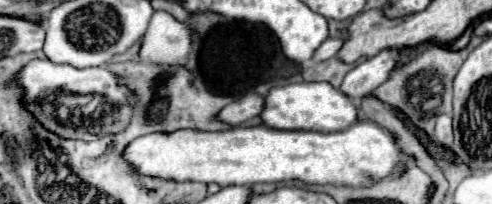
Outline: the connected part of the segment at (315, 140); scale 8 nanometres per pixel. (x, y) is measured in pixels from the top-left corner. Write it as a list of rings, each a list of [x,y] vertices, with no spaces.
[[[356,122],[340,132],[288,132],[266,126],[228,128],[220,132],[188,128],[152,132],[132,140],[126,150],[122,150],[122,160],[134,174],[174,182],[216,182],[218,186],[282,180],[368,186],[372,180],[400,172],[410,162],[410,158],[398,150],[394,136],[376,122]]]

